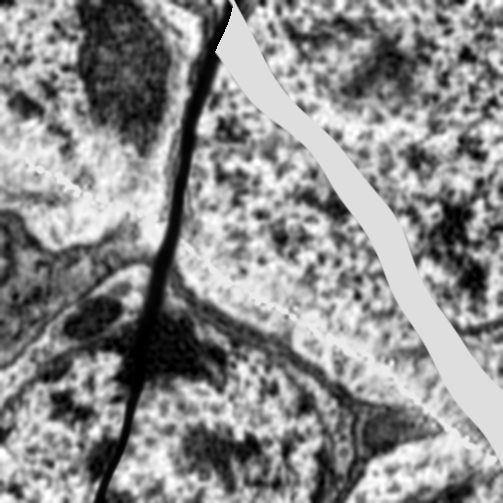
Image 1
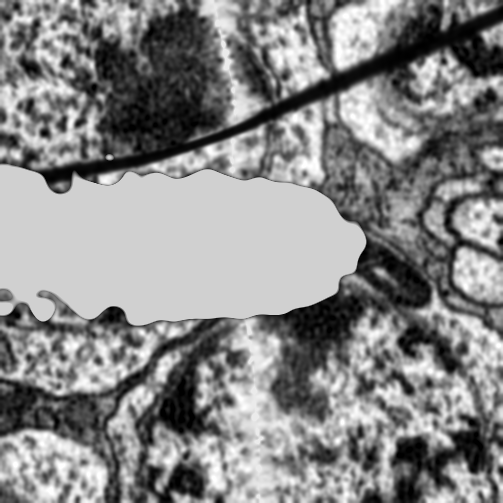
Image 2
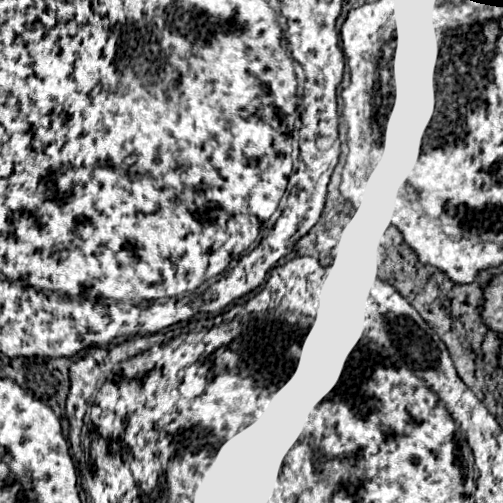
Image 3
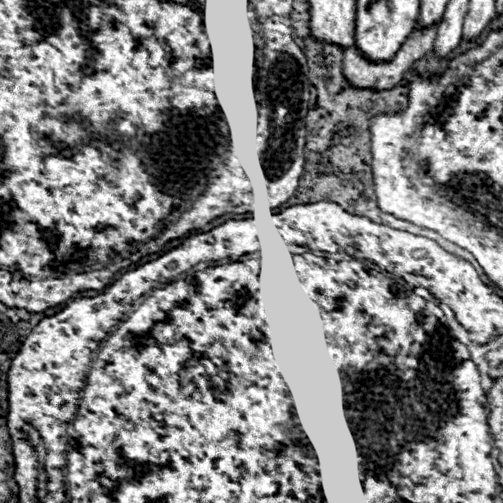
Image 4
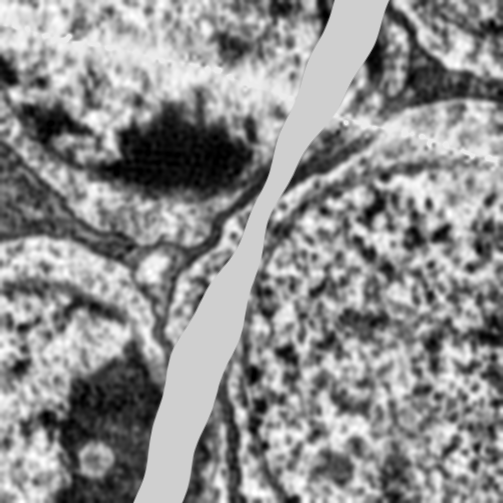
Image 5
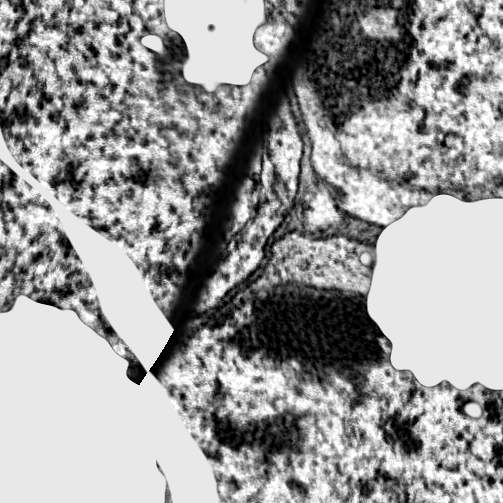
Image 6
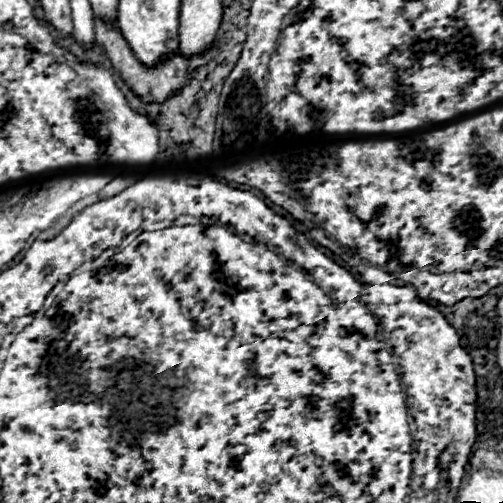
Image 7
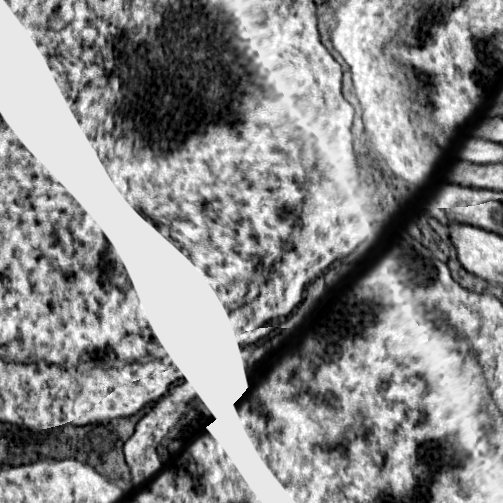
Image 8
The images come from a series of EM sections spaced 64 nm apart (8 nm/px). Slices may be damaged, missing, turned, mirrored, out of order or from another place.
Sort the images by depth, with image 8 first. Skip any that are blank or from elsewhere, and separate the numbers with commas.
8, 2, 4, 7, 3, 1, 6, 5

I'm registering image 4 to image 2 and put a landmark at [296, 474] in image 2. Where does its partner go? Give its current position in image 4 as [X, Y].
[44, 110]

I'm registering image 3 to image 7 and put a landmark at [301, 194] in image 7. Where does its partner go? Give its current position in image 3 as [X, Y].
[237, 324]

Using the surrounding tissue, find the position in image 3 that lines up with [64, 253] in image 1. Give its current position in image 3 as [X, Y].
[452, 293]

